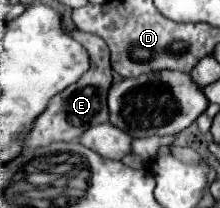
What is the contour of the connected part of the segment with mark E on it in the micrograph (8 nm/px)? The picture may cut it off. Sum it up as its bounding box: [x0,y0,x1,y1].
[23,30,113,148]

